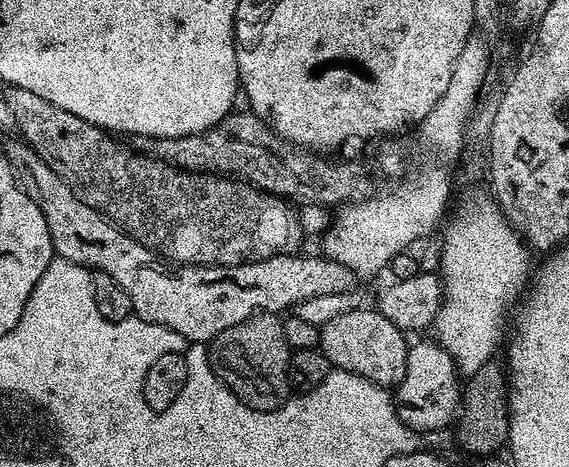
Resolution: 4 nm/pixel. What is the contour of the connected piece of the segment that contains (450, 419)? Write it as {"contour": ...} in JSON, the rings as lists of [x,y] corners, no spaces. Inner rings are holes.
{"contour":[[[433,339],[419,344],[411,343],[406,349],[404,378],[393,389],[394,409],[406,428],[428,432],[449,428],[455,423],[460,411],[463,385],[454,359]]]}

